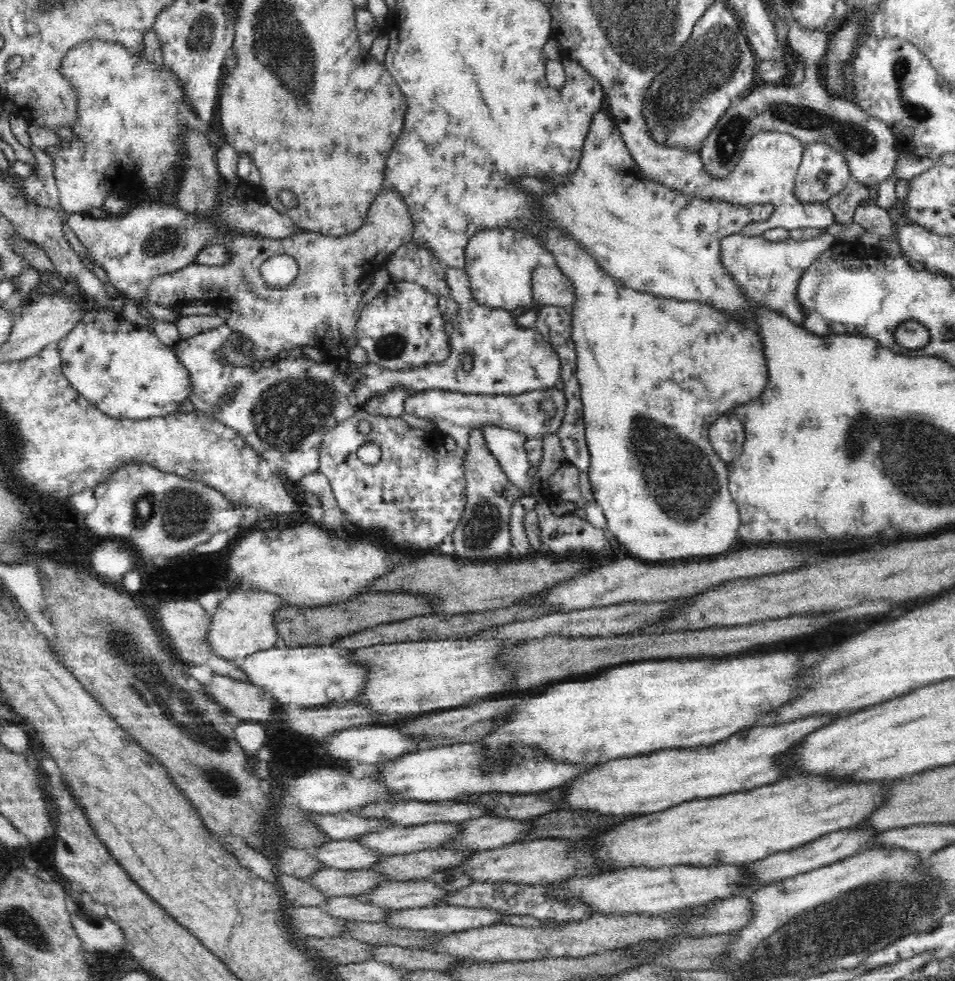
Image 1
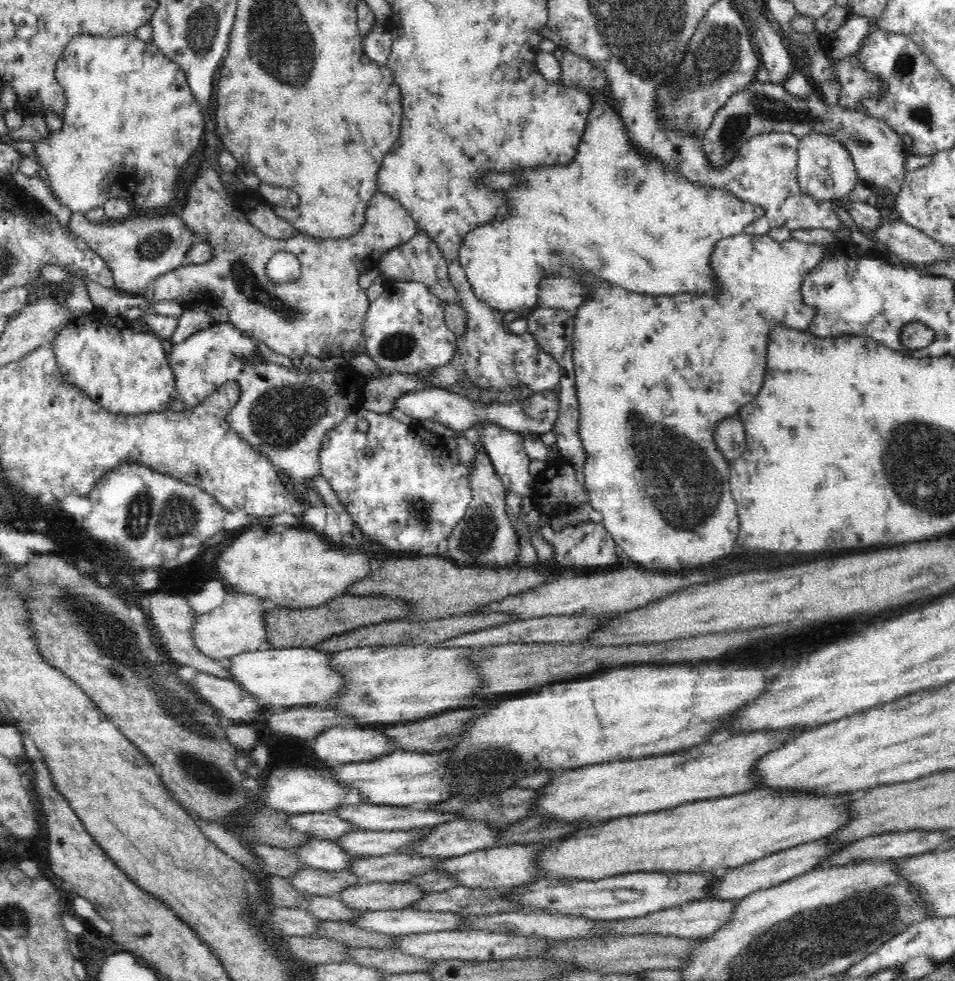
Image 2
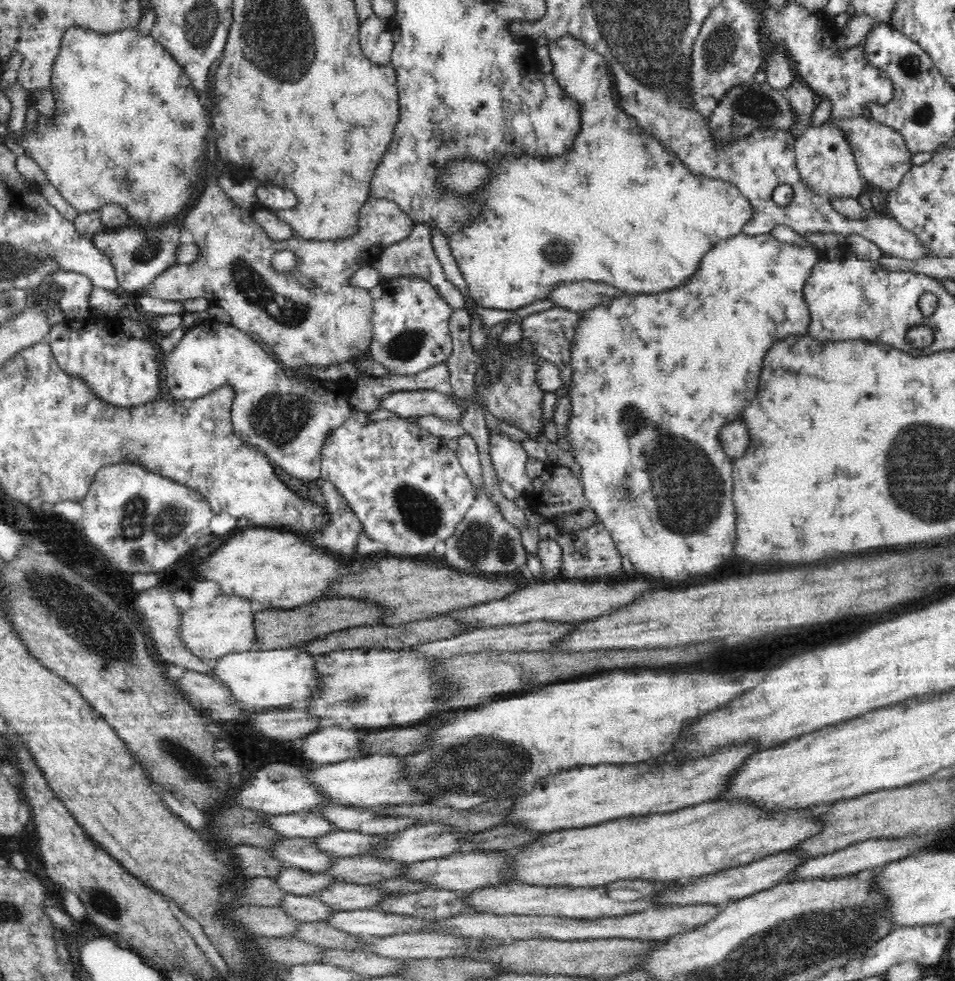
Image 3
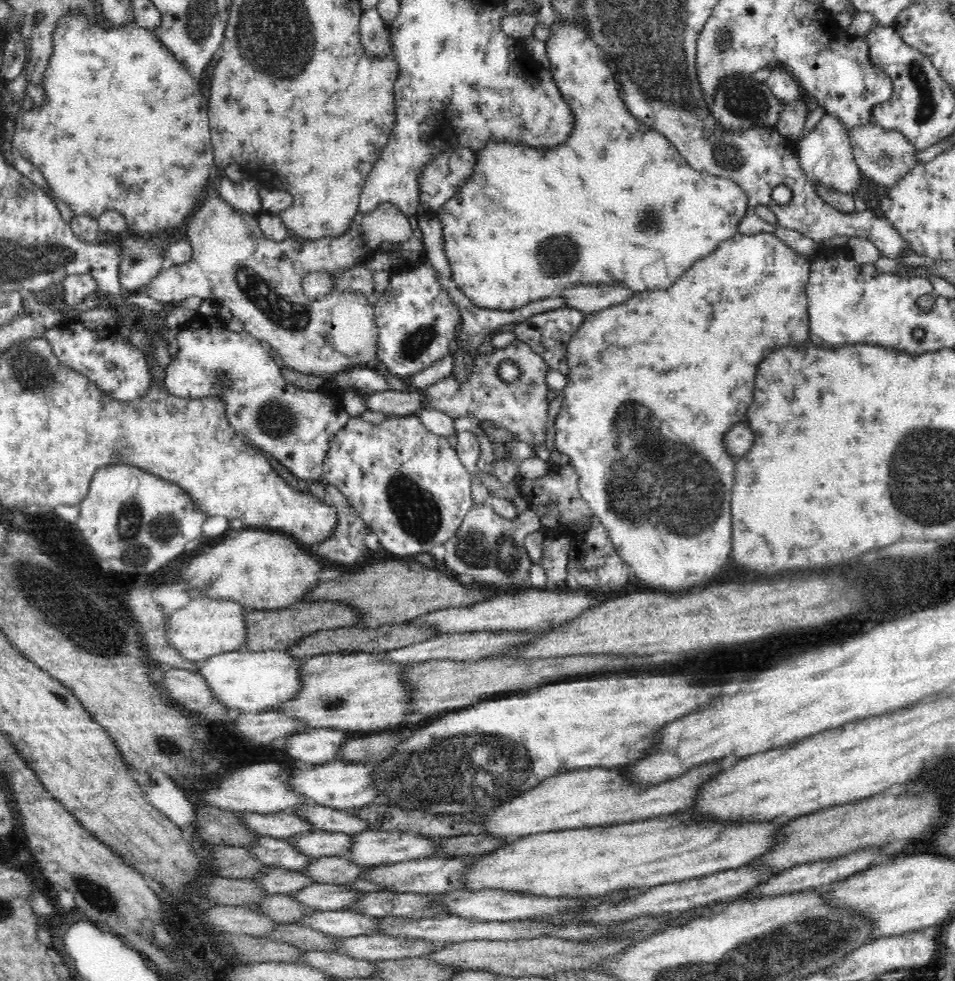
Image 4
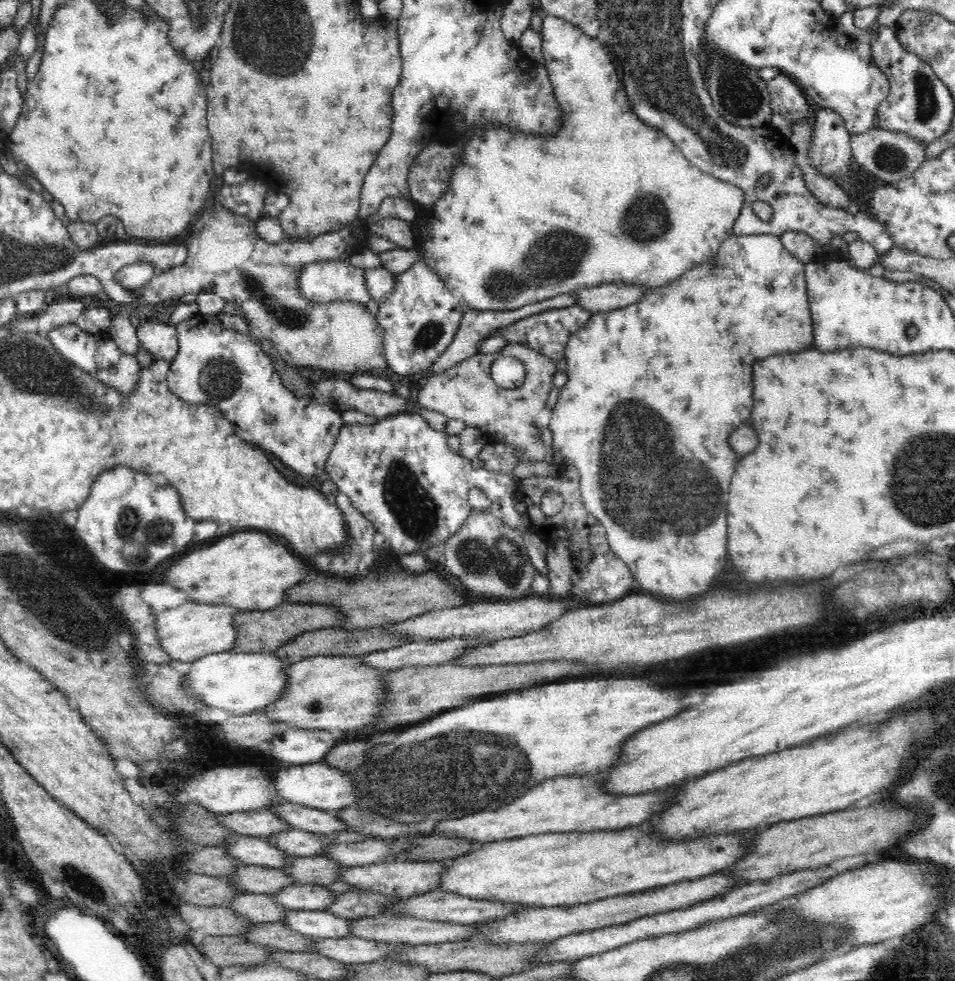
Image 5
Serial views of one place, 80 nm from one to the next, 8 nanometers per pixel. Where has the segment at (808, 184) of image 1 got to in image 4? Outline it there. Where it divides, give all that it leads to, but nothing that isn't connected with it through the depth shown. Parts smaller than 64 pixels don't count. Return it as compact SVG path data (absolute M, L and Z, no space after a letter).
M826 114L804 138L797 142L797 153L800 165L808 180L814 184L822 183L840 193L856 193L860 186L860 167L855 162L853 147L848 138L844 123L832 114Z

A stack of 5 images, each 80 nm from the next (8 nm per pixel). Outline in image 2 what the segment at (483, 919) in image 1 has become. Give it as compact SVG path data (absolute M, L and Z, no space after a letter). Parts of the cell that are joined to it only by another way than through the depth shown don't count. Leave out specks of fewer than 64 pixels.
M406 908L404 910L380 910L380 911L366 911L362 912L356 920L351 920L349 924L355 924L364 930L375 930L380 934L396 934L407 935L412 933L423 932L440 932L440 931L456 931L459 930L461 924L468 917L456 915L448 912L428 912L418 911Z

